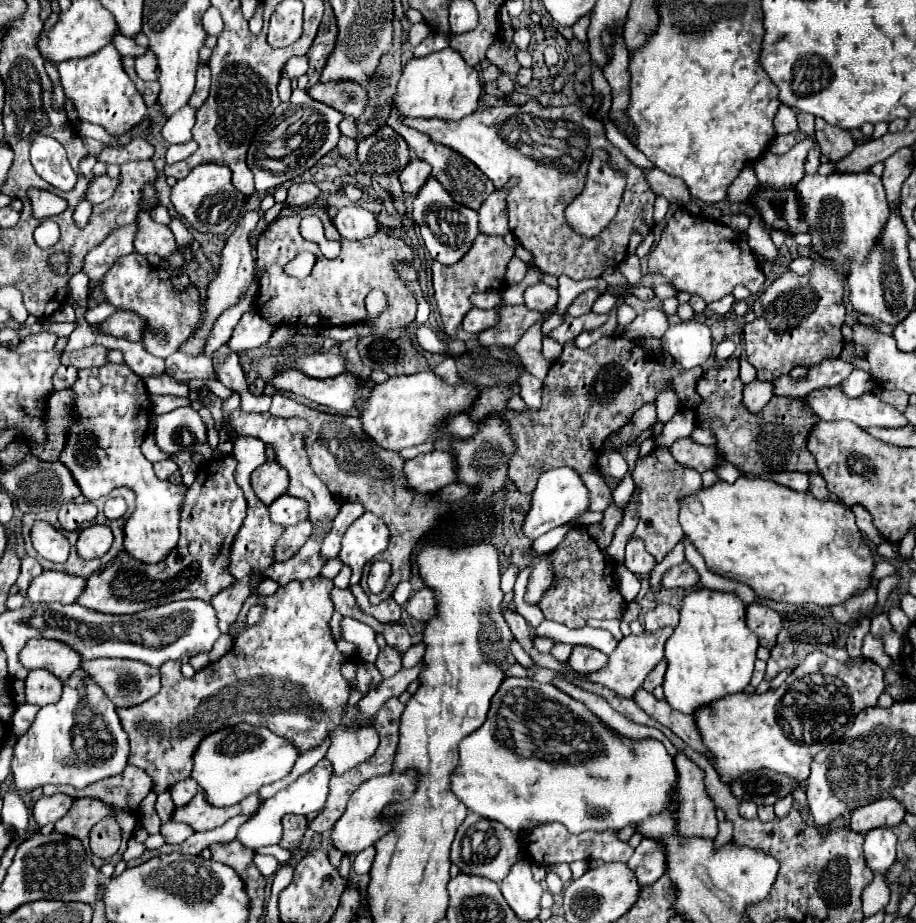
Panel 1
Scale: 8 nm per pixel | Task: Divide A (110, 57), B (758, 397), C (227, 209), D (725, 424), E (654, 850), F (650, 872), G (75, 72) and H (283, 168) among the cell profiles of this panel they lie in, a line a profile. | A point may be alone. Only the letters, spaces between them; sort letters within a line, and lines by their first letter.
A G
B
C
D
E F
H

